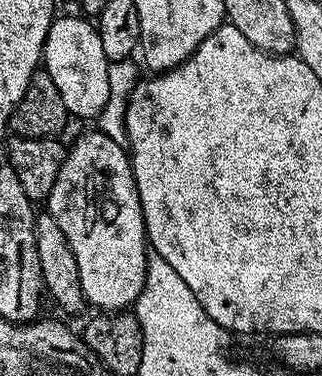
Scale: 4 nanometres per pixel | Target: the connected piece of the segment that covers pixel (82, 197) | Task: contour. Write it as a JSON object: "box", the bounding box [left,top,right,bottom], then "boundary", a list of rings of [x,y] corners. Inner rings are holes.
{"box":[45,131,148,311],"boundary":[[[100,131],[94,133],[82,133],[66,150],[66,158],[60,167],[60,175],[56,175],[56,183],[52,183],[52,191],[50,196],[46,198],[45,208],[52,215],[52,219],[56,219],[56,223],[60,227],[60,231],[64,231],[64,239],[68,239],[68,247],[72,247],[72,255],[76,255],[76,271],[80,271],[80,287],[82,295],[87,306],[95,305],[98,311],[126,311],[134,304],[134,300],[140,295],[140,291],[144,287],[144,275],[146,274],[146,259],[148,256],[148,242],[146,239],[146,224],[142,218],[142,208],[140,207],[140,199],[138,198],[138,188],[134,182],[134,169],[130,165],[129,152],[120,143],[116,143],[116,139],[108,139],[108,135],[104,135]]]}

